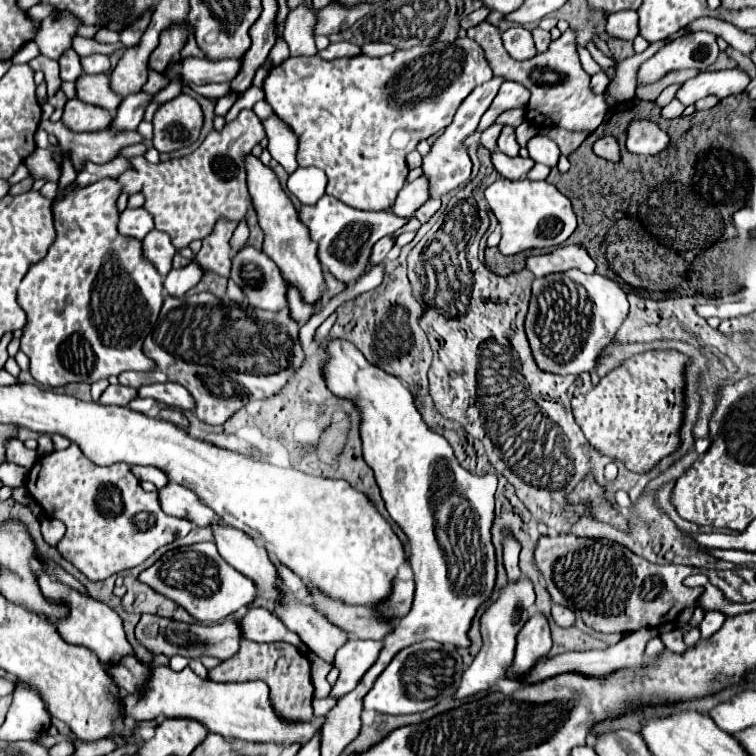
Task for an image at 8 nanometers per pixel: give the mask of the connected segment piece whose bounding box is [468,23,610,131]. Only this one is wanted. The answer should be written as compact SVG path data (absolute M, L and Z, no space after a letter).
M480 23L476 27L470 27L468 37L480 43L484 51L488 51L488 63L494 75L518 81L526 89L530 89L532 97L528 103L526 119L538 129L562 127L568 131L594 131L598 125L602 125L610 107L604 95L596 95L590 89L590 75L582 69L578 59L578 41L574 29L568 29L556 41L552 41L546 53L540 53L528 61L516 61L508 55L502 45L502 33L496 25Z

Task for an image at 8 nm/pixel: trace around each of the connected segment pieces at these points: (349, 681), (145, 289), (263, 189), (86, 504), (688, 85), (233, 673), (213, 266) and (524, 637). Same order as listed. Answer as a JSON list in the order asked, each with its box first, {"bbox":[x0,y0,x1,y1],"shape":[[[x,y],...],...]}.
[{"bbox":[330,639,380,699],"shape":[[[348,639],[334,655],[334,667],[340,669],[340,677],[330,691],[330,697],[340,699],[350,693],[356,683],[362,679],[364,671],[372,667],[376,655],[380,653],[380,641],[362,641],[362,639]]]},{"bbox":[18,179,164,387],"shape":[[[100,179],[88,187],[78,187],[76,181],[66,185],[62,189],[62,193],[54,199],[52,203],[52,215],[54,215],[54,229],[56,229],[56,239],[48,251],[48,255],[44,257],[44,263],[36,263],[36,267],[32,267],[32,271],[28,271],[28,275],[22,279],[20,289],[18,289],[18,303],[24,307],[26,315],[28,315],[28,327],[24,327],[24,335],[22,335],[22,351],[30,357],[30,373],[32,377],[42,383],[42,385],[50,385],[50,387],[60,387],[72,381],[82,381],[82,383],[96,383],[100,379],[108,379],[112,375],[120,375],[124,371],[152,371],[154,363],[142,353],[142,343],[146,339],[146,335],[152,331],[152,327],[158,321],[162,303],[164,303],[164,283],[162,277],[158,275],[158,271],[154,267],[150,267],[148,263],[144,263],[142,259],[142,243],[138,239],[128,239],[124,235],[118,233],[118,207],[116,207],[116,199],[122,193],[122,185],[118,183],[118,179]]]},{"bbox":[246,155,328,305],"shape":[[[254,155],[246,157],[246,171],[248,171],[248,189],[252,195],[252,205],[258,213],[258,223],[264,231],[264,253],[270,255],[270,259],[280,267],[284,279],[300,291],[302,299],[310,305],[316,305],[328,293],[316,243],[312,243],[308,229],[304,227],[304,223],[300,223],[298,213],[288,195],[282,191],[274,171],[262,165],[262,161],[256,159]]]},{"bbox":[26,443,192,581],"shape":[[[74,443],[64,451],[42,455],[28,473],[26,489],[48,517],[60,519],[66,525],[66,535],[58,543],[58,551],[90,581],[102,581],[114,573],[122,573],[144,563],[156,549],[172,543],[178,537],[186,537],[192,529],[188,519],[172,517],[162,511],[158,493],[146,493],[140,487],[140,481],[132,475],[130,465],[114,463],[110,467],[100,467],[92,463]]]},{"bbox":[676,69,750,107],"shape":[[[724,69],[724,71],[704,71],[694,79],[688,79],[684,85],[680,85],[676,99],[684,103],[684,107],[694,105],[698,99],[704,99],[708,95],[716,95],[718,99],[724,99],[728,95],[742,93],[750,83],[750,77],[738,69]]]},{"bbox":[208,641,312,723],"shape":[[[244,641],[244,647],[236,653],[236,657],[222,661],[218,667],[208,671],[208,679],[212,681],[254,681],[260,679],[270,687],[270,703],[276,709],[274,713],[280,719],[296,723],[312,719],[312,677],[310,677],[310,661],[306,655],[300,655],[296,647],[290,643],[254,643]]]},{"bbox":[194,219,238,277],"shape":[[[218,219],[216,227],[212,229],[212,233],[208,237],[204,237],[202,241],[202,249],[200,253],[194,257],[204,269],[214,271],[214,273],[229,277],[231,269],[232,251],[230,251],[230,237],[234,233],[234,229],[238,227],[236,221],[230,219]]]},{"bbox":[514,613,552,675],"shape":[[[536,613],[528,619],[528,623],[518,633],[518,645],[516,645],[516,657],[514,657],[514,671],[524,675],[536,659],[544,657],[552,647],[550,627],[548,619],[542,613]]]}]

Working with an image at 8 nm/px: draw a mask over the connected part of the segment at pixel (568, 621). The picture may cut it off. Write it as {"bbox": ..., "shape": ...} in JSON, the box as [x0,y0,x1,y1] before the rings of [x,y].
{"bbox":[552,605,574,627],"shape":[[[552,605],[552,619],[560,627],[574,625],[574,613],[570,609],[566,609],[566,607],[560,607],[560,605]]]}

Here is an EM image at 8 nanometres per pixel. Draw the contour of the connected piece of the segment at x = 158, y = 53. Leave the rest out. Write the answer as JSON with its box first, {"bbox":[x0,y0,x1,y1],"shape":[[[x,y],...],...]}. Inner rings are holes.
{"bbox":[148,25,188,73],"shape":[[[176,25],[172,31],[164,31],[164,35],[160,35],[158,47],[150,55],[148,67],[152,67],[152,71],[156,71],[156,73],[166,73],[170,63],[182,59],[180,49],[184,47],[186,35],[188,35],[188,31],[184,25]]]}

